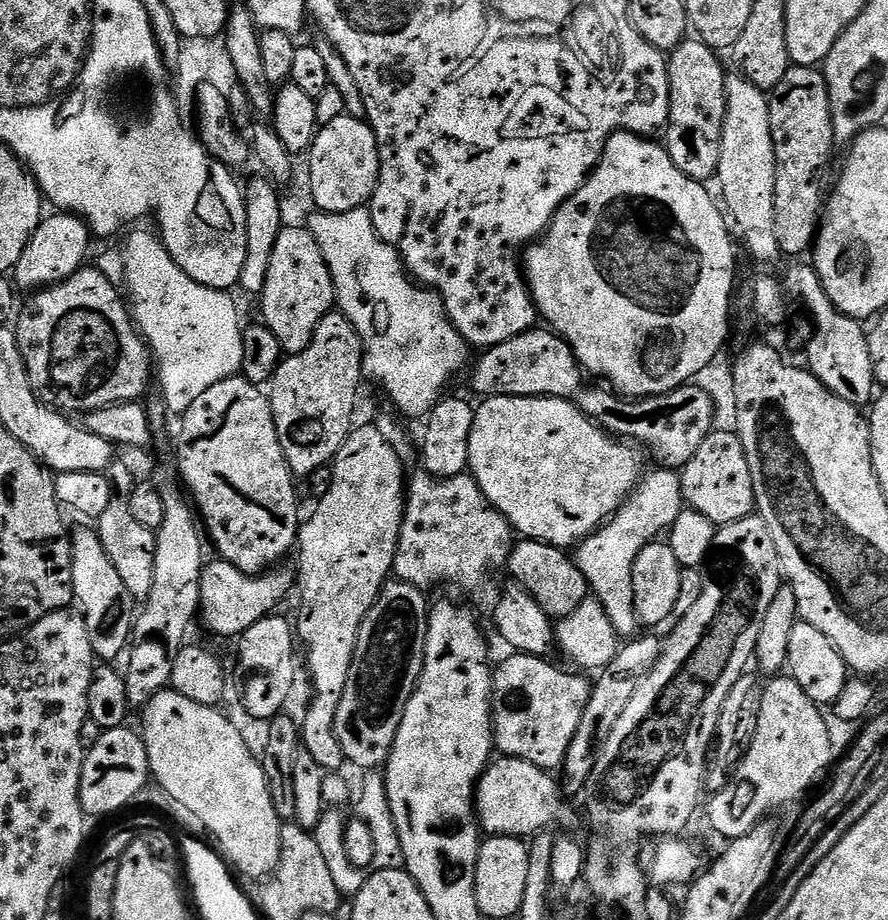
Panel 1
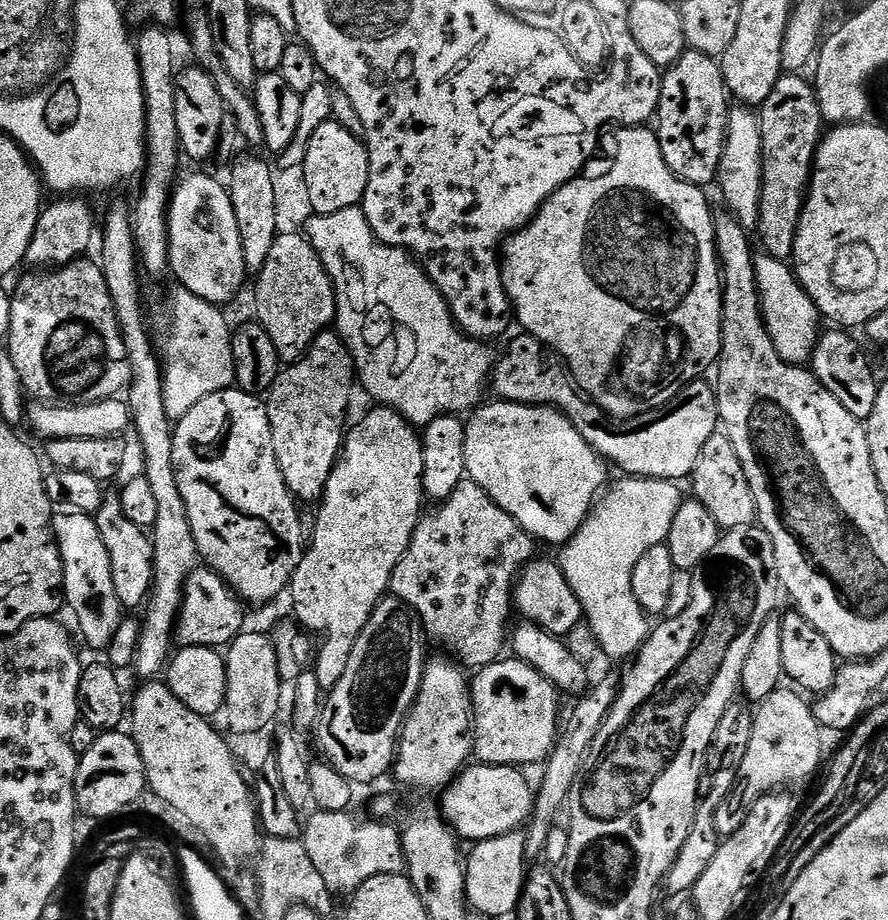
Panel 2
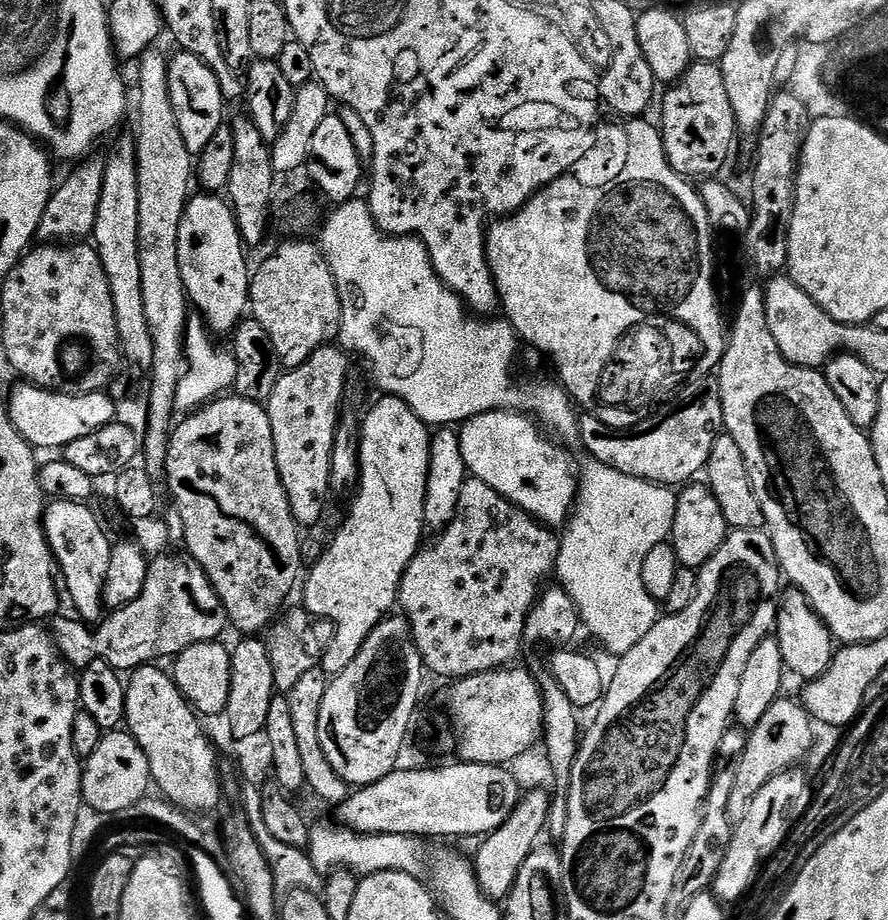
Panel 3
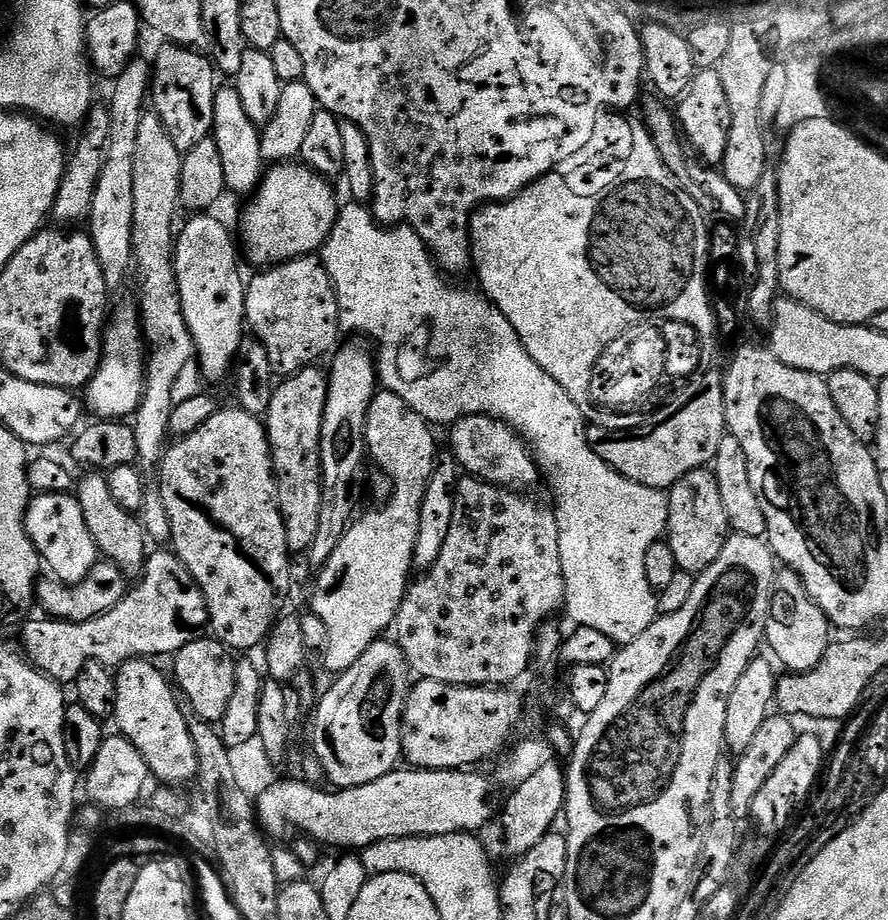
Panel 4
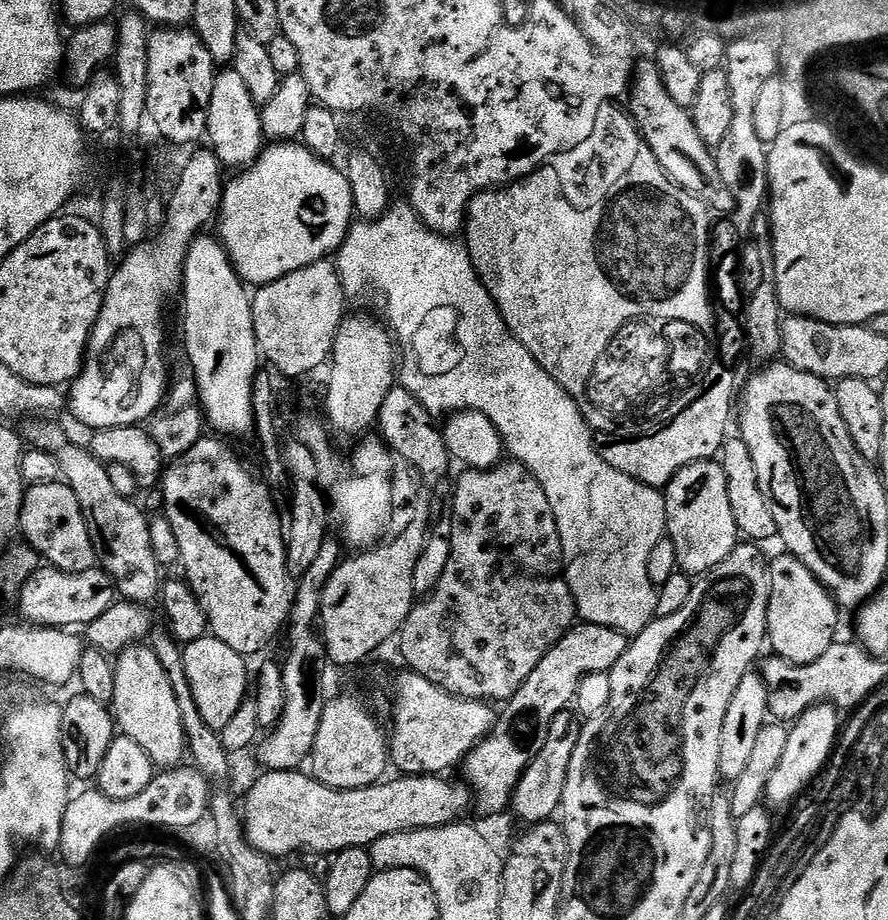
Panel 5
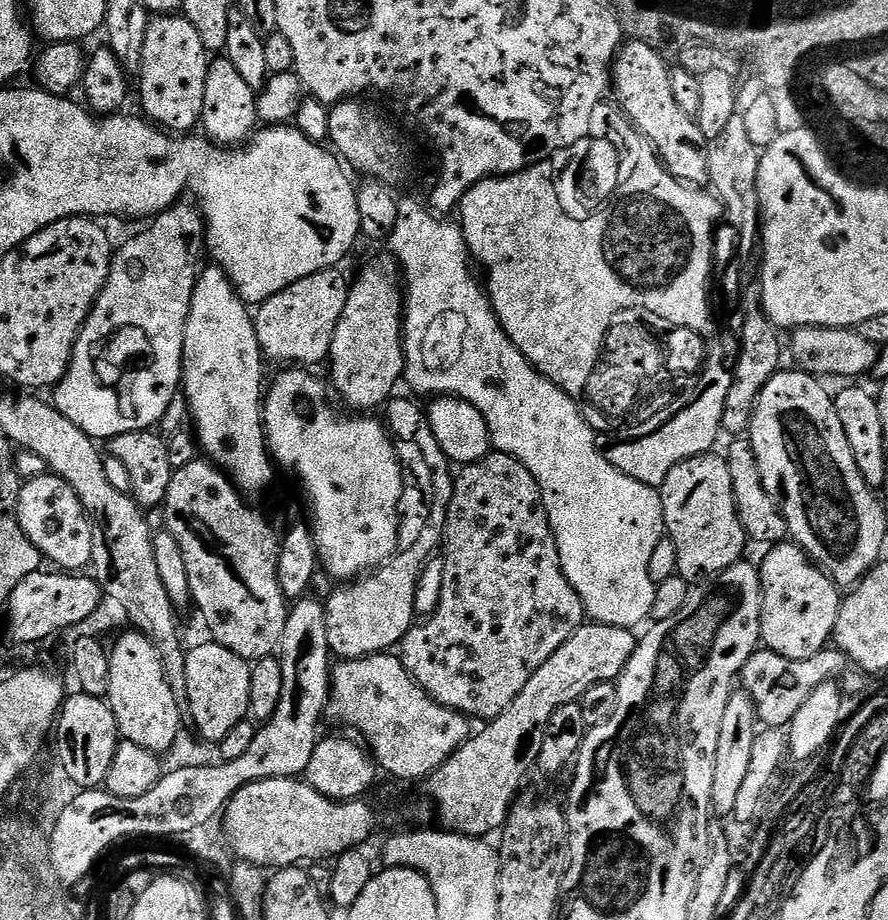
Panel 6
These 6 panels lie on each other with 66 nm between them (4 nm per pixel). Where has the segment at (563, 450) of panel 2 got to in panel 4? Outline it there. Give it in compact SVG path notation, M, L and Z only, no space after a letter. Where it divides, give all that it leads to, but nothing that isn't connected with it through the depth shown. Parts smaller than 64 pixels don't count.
M464 416L451 425L450 432L451 455L456 457L457 465L469 477L516 490L532 490L528 488L541 483L542 473L537 468L528 445L514 429L503 424L501 420L495 420L493 416Z

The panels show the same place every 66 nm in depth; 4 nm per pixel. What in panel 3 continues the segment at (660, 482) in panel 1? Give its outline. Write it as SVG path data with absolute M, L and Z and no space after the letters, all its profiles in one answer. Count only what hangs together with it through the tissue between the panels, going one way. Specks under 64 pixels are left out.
M591 458L585 459L584 469L578 472L576 502L572 515L563 525L559 537L560 553L556 559L554 576L559 587L573 600L579 623L592 631L592 636L616 658L625 656L650 630L654 630L662 615L658 601L642 586L642 562L654 546L665 543L671 537L677 493L663 484L651 484L649 480L634 478Z

